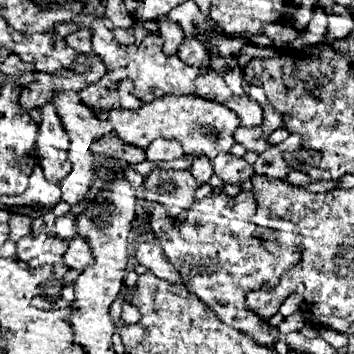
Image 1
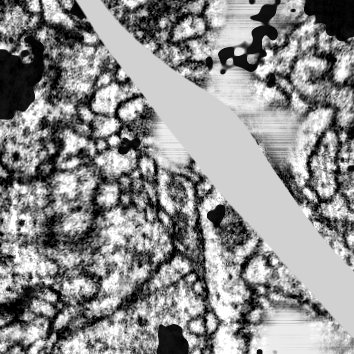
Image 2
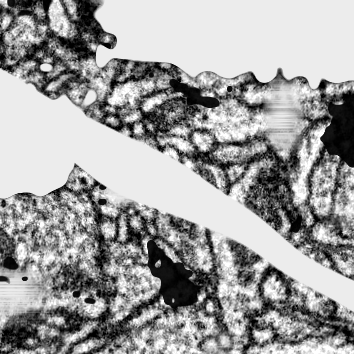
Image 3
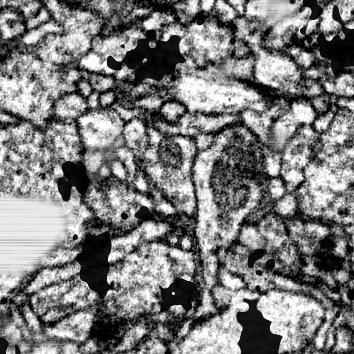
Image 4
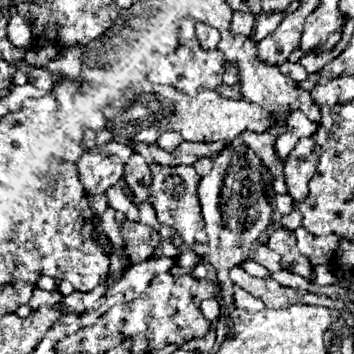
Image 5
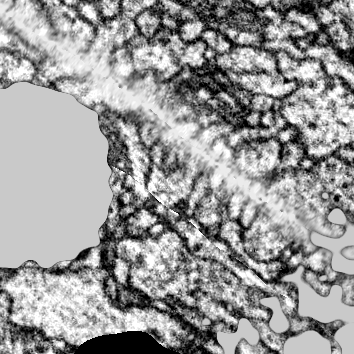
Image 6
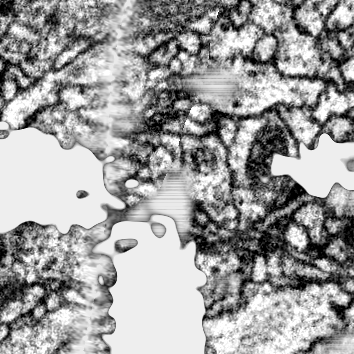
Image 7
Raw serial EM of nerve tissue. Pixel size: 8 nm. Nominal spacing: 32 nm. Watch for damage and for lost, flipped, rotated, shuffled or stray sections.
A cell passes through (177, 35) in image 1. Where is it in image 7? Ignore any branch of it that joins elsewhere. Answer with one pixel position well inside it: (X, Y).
(190, 41)

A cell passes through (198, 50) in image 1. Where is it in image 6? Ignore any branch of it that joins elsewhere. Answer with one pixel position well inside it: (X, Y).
(214, 39)

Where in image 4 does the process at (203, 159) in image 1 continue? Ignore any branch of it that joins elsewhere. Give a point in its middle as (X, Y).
(135, 133)

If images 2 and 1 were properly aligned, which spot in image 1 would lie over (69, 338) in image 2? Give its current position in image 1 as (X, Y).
(263, 349)

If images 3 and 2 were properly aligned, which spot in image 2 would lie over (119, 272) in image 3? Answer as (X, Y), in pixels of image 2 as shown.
(119, 243)

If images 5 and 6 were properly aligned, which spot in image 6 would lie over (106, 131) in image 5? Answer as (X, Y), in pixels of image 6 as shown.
(251, 113)

